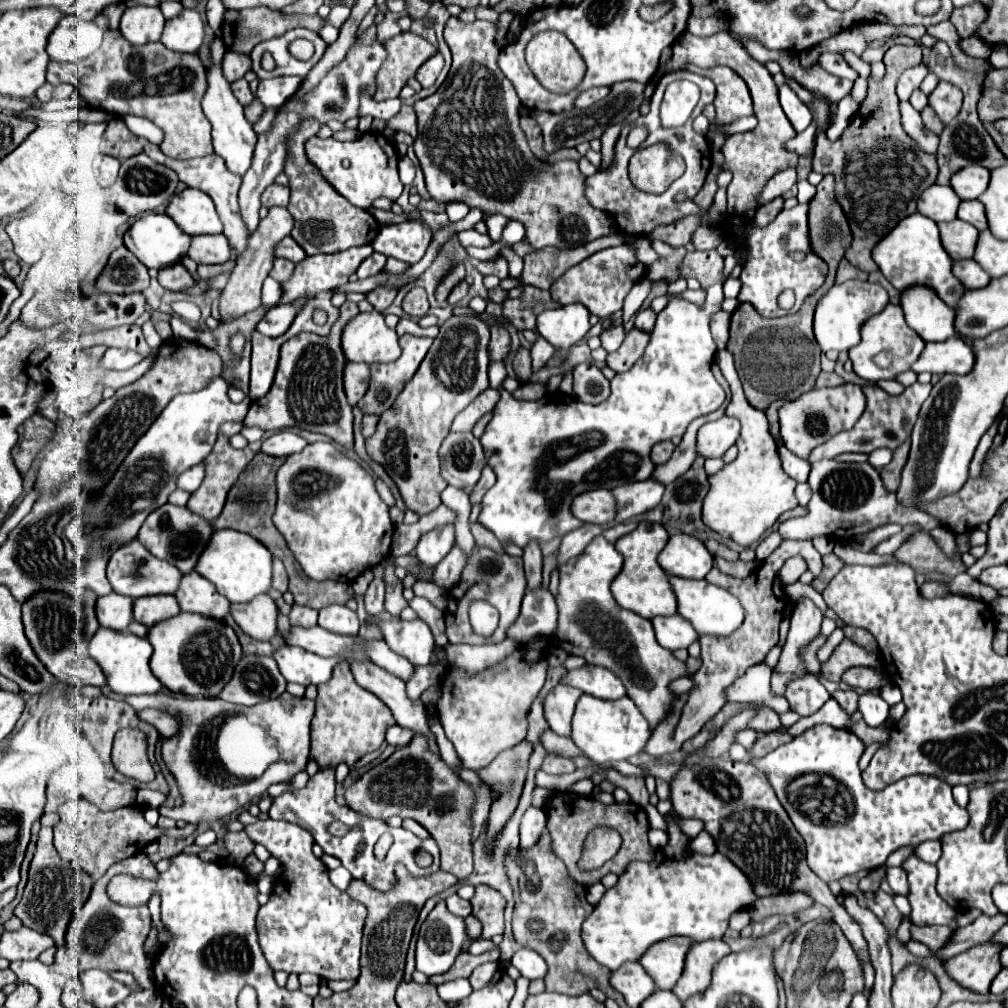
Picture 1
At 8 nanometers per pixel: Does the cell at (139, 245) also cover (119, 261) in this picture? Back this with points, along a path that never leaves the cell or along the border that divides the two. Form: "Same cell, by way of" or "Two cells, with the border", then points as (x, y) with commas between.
Two cells, with the border (124, 245), (148, 269)

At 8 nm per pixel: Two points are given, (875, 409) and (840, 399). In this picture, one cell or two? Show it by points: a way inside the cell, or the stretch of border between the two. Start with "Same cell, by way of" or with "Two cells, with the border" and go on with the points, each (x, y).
Two cells, with the border (807, 459), (814, 448), (825, 444), (832, 436), (840, 432), (850, 431), (856, 425), (859, 417), (866, 409), (867, 400), (862, 390), (863, 386)

